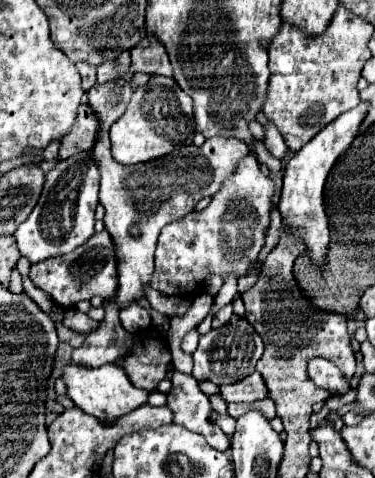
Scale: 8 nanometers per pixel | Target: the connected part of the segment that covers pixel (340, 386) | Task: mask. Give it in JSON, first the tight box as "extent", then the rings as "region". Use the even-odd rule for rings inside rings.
{"extent":[309,358,349,394],"region":[[[321,358],[311,360],[309,376],[315,384],[327,388],[331,394],[345,394],[349,390],[349,382],[343,380],[339,368],[335,368],[335,364],[331,364],[329,360],[321,360]]]}

